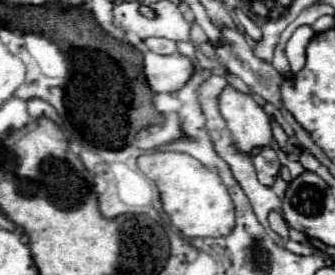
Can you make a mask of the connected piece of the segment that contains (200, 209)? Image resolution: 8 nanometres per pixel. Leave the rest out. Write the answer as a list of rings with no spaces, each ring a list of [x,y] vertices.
[[[156,151],[138,159],[140,171],[158,185],[164,211],[174,227],[186,237],[224,237],[234,229],[232,199],[216,173],[210,173],[200,161],[186,153]]]

